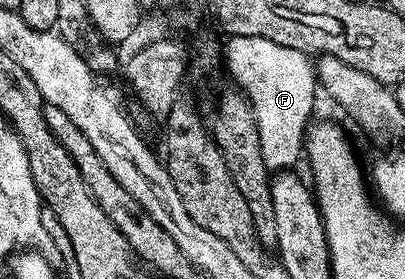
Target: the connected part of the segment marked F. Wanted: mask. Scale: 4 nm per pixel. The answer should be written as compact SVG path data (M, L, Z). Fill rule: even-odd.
M285 46L277 52L277 56L273 48L269 78L261 84L247 82L247 86L240 86L239 89L253 105L263 160L268 164L270 171L285 172L296 167L293 165L303 158L307 127L314 117L312 116L313 101L316 100L317 94L319 95L319 83L310 55L301 50L289 52L289 62L287 62ZM281 56L283 56L283 64L281 64Z

